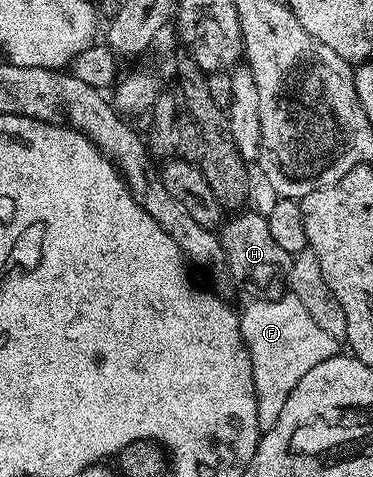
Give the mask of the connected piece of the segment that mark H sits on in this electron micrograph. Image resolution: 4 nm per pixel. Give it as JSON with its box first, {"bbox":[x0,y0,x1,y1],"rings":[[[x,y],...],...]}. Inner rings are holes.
{"bbox":[221,211,292,300],"rings":[[[240,211],[238,214],[226,221],[221,228],[221,239],[223,242],[223,255],[225,257],[225,268],[231,271],[235,284],[243,292],[248,292],[248,297],[256,300],[276,300],[285,295],[289,288],[289,277],[291,274],[292,253],[285,251],[279,243],[269,234],[269,222],[266,215],[255,212]]]}

